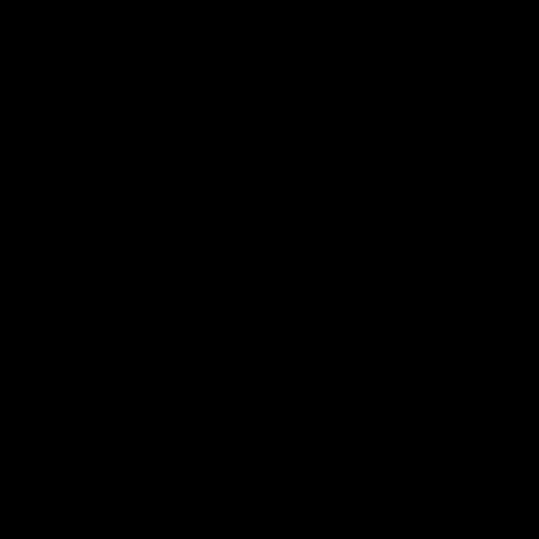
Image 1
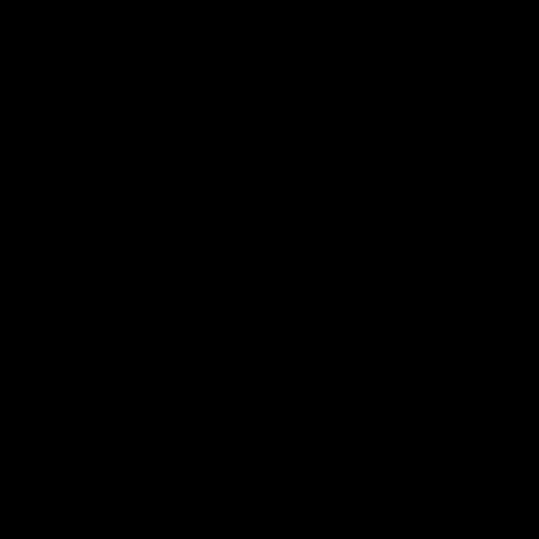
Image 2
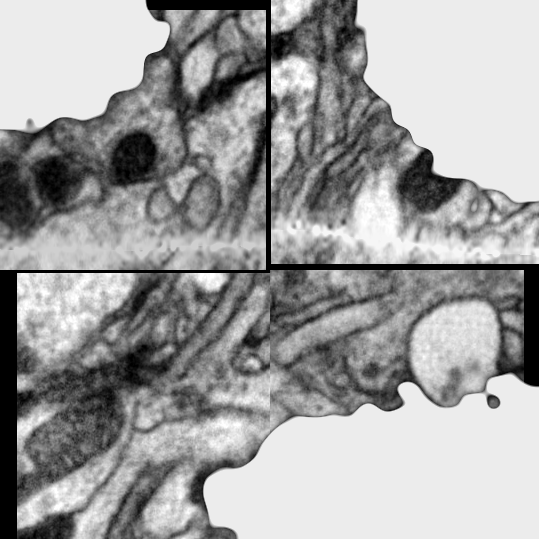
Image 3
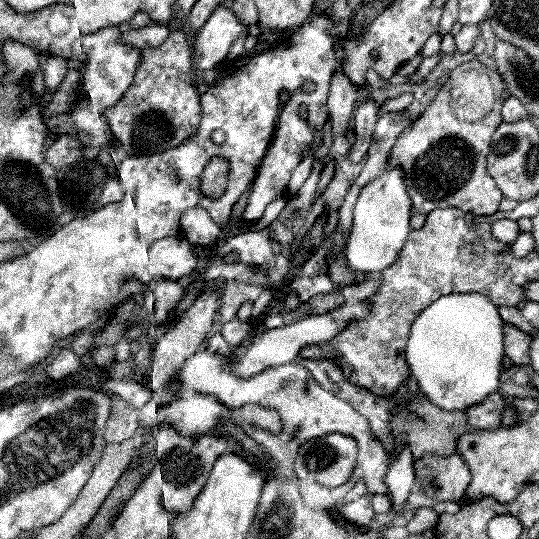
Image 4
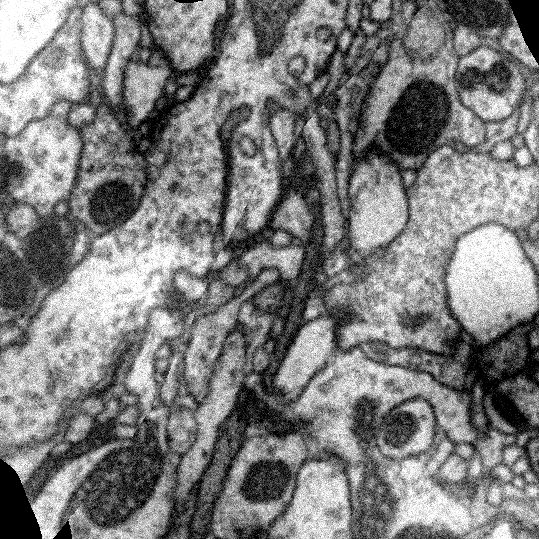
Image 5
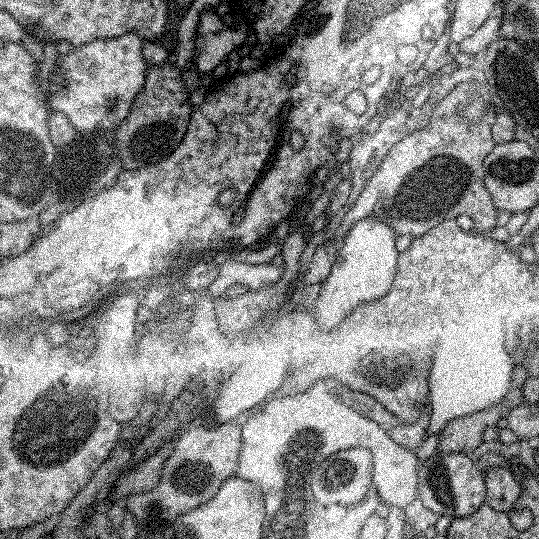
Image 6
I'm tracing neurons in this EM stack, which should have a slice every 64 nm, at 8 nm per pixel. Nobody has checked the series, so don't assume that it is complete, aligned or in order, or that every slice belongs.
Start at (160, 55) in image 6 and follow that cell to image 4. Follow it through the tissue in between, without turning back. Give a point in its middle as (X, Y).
(153, 35)

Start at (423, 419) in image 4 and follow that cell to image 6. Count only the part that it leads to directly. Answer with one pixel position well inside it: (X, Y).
(465, 436)

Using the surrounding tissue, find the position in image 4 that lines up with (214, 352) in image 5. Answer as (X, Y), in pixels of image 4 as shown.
(173, 324)

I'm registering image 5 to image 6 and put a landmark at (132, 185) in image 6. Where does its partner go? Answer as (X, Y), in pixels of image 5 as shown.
(109, 247)

